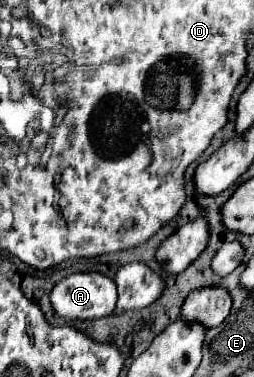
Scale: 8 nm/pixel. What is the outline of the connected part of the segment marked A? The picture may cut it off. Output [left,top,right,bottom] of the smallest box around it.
[50,272,118,320]

